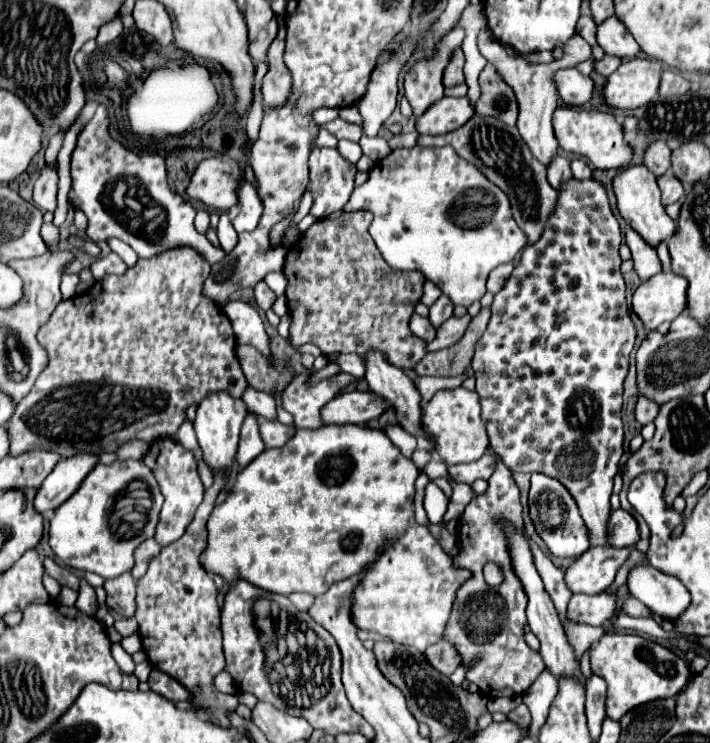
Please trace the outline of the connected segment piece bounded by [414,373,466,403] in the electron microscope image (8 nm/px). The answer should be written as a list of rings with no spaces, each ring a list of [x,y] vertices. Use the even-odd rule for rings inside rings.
[[[466,373],[458,375],[458,377],[450,377],[450,379],[444,379],[444,377],[418,377],[418,379],[414,379],[414,385],[422,395],[422,403],[428,403],[428,399],[434,393],[438,393],[440,389],[454,389],[454,387],[462,385],[464,379],[466,379]]]

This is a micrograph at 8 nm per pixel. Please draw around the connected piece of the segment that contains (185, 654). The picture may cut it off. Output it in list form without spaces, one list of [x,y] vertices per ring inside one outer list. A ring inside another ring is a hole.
[[[216,473],[214,475],[214,485],[210,489],[206,489],[204,501],[198,507],[194,521],[188,525],[186,533],[176,539],[176,543],[170,543],[166,547],[162,547],[160,555],[156,555],[156,559],[152,559],[152,563],[148,565],[146,575],[138,581],[138,597],[136,597],[136,621],[140,627],[140,639],[142,639],[142,647],[144,653],[148,655],[152,667],[168,673],[170,677],[174,677],[176,681],[180,681],[184,687],[188,687],[188,691],[192,691],[194,695],[194,703],[202,709],[206,709],[206,719],[222,725],[222,727],[230,727],[228,719],[226,719],[226,711],[236,709],[238,705],[238,697],[236,695],[224,695],[218,693],[212,685],[212,679],[224,669],[224,653],[222,653],[222,631],[220,631],[220,607],[218,607],[218,591],[214,585],[212,575],[208,575],[208,571],[204,571],[204,565],[200,563],[200,555],[204,553],[206,547],[206,521],[214,509],[214,499],[218,497],[218,493],[222,491],[222,487],[226,485],[224,475]]]

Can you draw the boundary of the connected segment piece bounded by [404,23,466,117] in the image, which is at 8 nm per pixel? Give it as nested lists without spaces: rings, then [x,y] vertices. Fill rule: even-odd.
[[[458,23],[444,39],[438,41],[436,51],[432,57],[424,57],[416,61],[404,75],[404,89],[406,89],[406,99],[410,101],[414,115],[422,115],[434,101],[444,97],[444,85],[442,85],[442,75],[444,67],[448,65],[448,59],[452,57],[452,51],[462,45],[466,37],[466,31]]]

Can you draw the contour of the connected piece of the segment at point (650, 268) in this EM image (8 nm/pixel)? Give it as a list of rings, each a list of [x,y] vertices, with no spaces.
[[[626,227],[624,239],[626,239],[626,245],[632,251],[634,271],[638,273],[638,277],[642,281],[646,281],[652,275],[656,275],[656,273],[662,271],[662,265],[660,265],[660,259],[656,255],[656,249],[652,249],[632,227]]]

